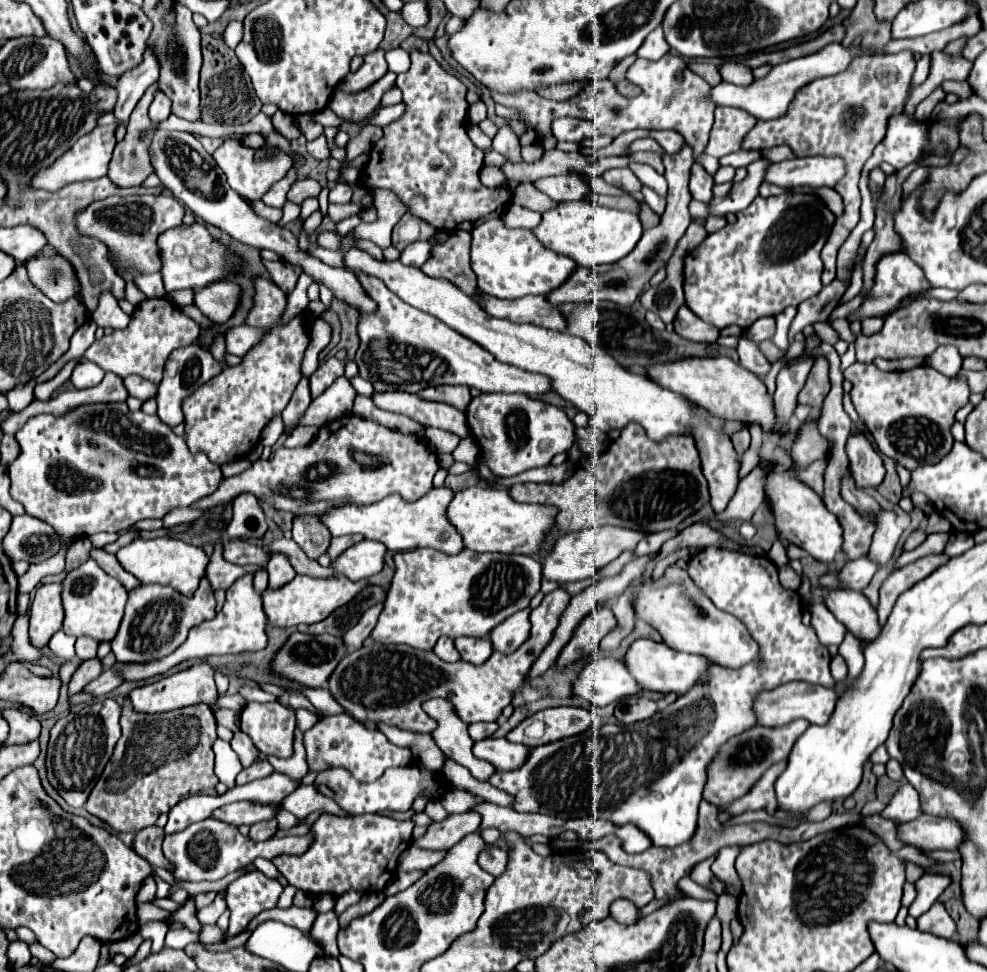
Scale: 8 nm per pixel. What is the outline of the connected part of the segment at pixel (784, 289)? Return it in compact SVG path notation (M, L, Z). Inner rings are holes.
M783 192L779 196L761 198L751 202L739 212L737 222L723 226L721 230L707 236L689 256L685 256L685 302L687 306L705 322L725 328L729 324L739 324L749 328L761 316L777 316L787 306L799 306L803 300L819 294L823 288L821 272L823 262L819 258L825 240L835 224L835 214L827 210L825 202L807 192Z

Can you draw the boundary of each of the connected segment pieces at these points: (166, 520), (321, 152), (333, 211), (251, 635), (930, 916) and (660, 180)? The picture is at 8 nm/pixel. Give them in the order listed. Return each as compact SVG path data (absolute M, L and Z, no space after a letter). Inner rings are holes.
M183 508L183 510L173 510L169 512L169 516L163 516L163 526L165 528L173 528L177 524L185 524L185 522L191 522L199 516L203 516L205 512L199 512L199 510L191 510L191 508Z
M319 136L319 138L313 140L313 142L307 142L307 152L309 152L313 158L317 158L317 160L329 158L329 146L327 146L325 136Z
M345 204L345 206L329 206L329 216L333 220L341 220L341 218L347 218L351 214L359 214L361 206L359 204Z
M245 574L241 578L237 578L231 588L227 590L227 600L223 610L213 618L207 620L199 626L195 626L185 644L181 644L177 650L173 650L173 654L161 658L161 660L149 660L149 664L113 664L111 668L123 668L121 676L125 676L127 680L145 680L145 678L153 678L157 674L167 672L169 668L177 666L183 660L189 658L205 658L211 654L237 654L237 652L245 652L245 650L261 650L267 646L267 636L265 636L265 612L263 612L263 604L261 604L261 596L255 592L253 588L253 576Z
M933 904L929 912L925 912L921 918L917 918L917 928L921 932L929 932L935 936L943 938L953 938L955 936L955 922L943 908L943 904Z
M633 164L631 170L641 180L641 184L653 188L661 196L667 196L667 180L661 174L657 174L653 168L647 168L647 166L641 166L641 164Z

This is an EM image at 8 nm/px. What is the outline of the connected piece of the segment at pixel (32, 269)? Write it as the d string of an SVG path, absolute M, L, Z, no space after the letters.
M63 256L53 258L33 258L27 264L29 278L33 284L41 286L41 290L53 298L53 302L63 302L69 298L69 292L75 292L77 286L77 274L73 266Z

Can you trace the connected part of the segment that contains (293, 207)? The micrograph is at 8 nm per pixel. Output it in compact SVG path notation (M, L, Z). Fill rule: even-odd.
M287 201L282 211L283 216L278 222L278 224L282 227L298 218L298 204Z

